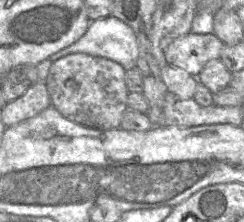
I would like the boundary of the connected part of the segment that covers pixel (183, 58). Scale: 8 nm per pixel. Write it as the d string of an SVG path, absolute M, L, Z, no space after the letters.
M192 32L177 38L166 49L165 61L197 77L206 63L220 58L224 43L214 34Z

